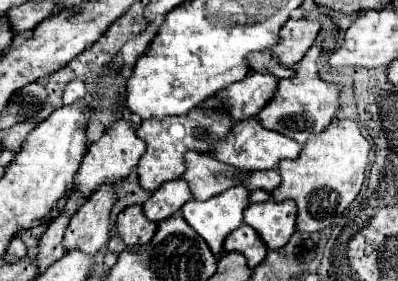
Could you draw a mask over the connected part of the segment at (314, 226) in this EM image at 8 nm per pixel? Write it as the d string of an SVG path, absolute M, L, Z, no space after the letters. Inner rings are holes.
M333 119L325 131L317 137L309 137L297 159L285 159L279 163L281 185L273 189L273 201L281 203L293 199L297 203L297 231L321 231L357 197L365 179L367 163L369 143L361 135L357 123Z

